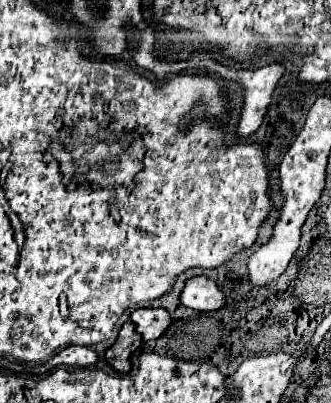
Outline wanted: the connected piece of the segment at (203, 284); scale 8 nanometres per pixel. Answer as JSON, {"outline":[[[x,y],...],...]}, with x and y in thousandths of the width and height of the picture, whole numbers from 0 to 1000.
{"outline":[[[595,682],[595,687],[577,687],[559,697],[541,747],[547,747],[547,757],[595,767],[595,772],[650,772],[680,757],[674,727],[650,707],[650,697],[613,687],[613,682]]]}

